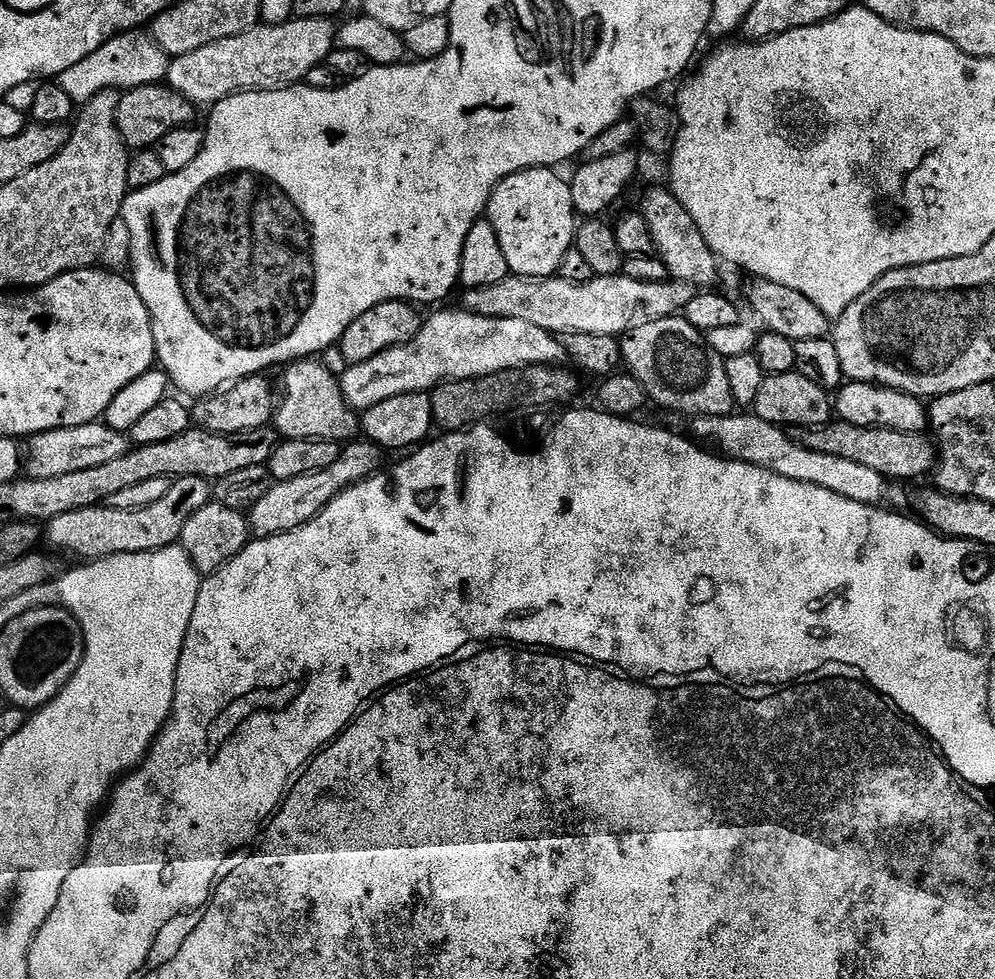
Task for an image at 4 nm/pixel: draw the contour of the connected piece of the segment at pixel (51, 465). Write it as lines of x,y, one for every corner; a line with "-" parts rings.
103,422
41,432
31,437
29,444
32,445
26,448
26,472
33,480
58,478
58,474
74,474
74,470
90,470
90,466
114,462
114,458
122,458
122,454
130,451
129,437

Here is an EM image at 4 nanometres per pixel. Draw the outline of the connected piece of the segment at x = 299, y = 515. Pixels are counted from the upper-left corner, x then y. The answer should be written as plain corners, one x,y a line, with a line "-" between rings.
348,442
341,447
340,456
330,462
330,466
326,466
326,470
318,470
314,474
302,474
302,478
290,478
289,480
277,480
273,483
270,490
266,490
266,494
262,494
262,498
258,498
258,502
254,502
254,506
247,513
248,526
253,537
265,540
271,536
278,534
286,534
298,530
306,522
313,520
318,513
322,511
336,496
345,492
346,489
352,487
353,484
360,484
364,480
381,471
380,456
381,449
377,448
371,442

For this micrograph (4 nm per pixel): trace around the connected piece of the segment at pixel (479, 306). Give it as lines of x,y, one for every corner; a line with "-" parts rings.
509,274
502,282
489,288
474,288
463,293
463,307
479,316
490,318
522,318
534,322
542,330
553,334
606,334
621,337
638,326
650,326
662,318
683,313
692,301
694,289
674,279
667,282
634,282
634,278
619,274
596,276
585,284
566,282
559,278
539,280

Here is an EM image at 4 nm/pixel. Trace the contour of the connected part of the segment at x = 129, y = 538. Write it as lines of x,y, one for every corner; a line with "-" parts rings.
201,476
176,478
172,480
170,490
154,506
138,510
118,510
107,506
97,506
86,510
70,510
70,514
58,514
58,518
47,521
46,540
56,548
69,552
72,556
81,556
84,562
105,560
118,554
142,554
143,552
161,552
177,543
190,518
202,510
202,506
213,503
214,488

